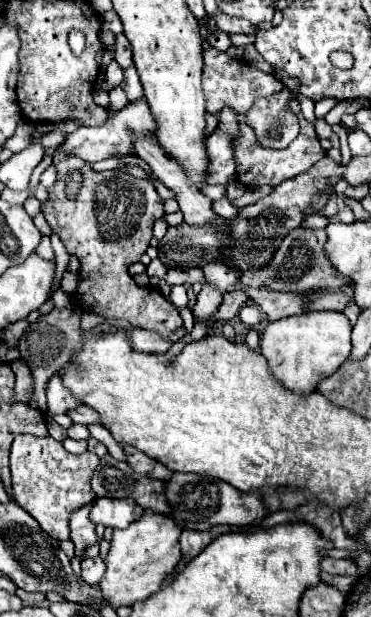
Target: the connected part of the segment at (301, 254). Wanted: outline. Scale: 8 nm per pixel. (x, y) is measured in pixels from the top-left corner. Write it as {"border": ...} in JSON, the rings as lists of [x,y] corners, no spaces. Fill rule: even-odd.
{"border":[[[292,229],[282,245],[278,247],[274,259],[262,267],[262,269],[252,269],[248,273],[242,275],[242,283],[248,287],[266,287],[272,291],[302,291],[302,289],[314,289],[314,287],[348,287],[348,279],[344,279],[330,263],[326,251],[324,251],[324,243],[326,243],[326,231],[318,229]]]}

